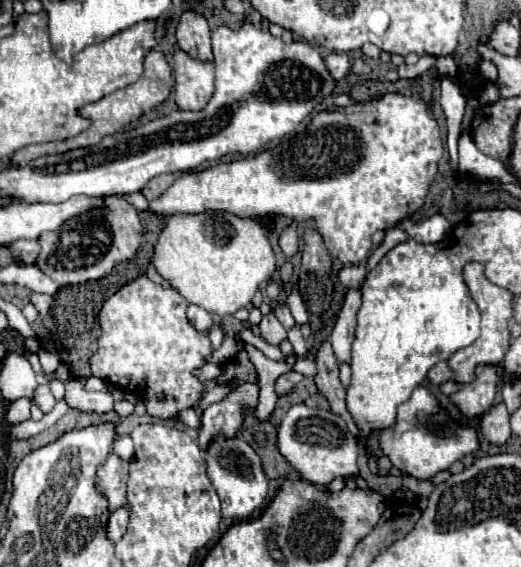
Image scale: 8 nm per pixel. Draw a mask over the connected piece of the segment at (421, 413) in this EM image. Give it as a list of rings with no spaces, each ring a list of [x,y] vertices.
[[[421,385],[413,391],[409,401],[399,405],[395,425],[381,431],[379,441],[391,463],[415,479],[431,479],[435,473],[445,471],[451,463],[479,447],[475,429],[453,423],[449,415],[435,403],[429,389]]]

